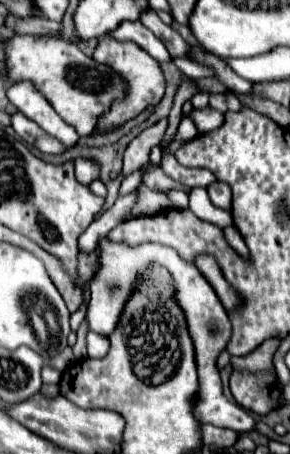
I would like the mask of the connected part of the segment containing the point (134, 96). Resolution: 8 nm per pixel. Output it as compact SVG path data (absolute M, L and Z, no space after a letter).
M103 36L93 52L93 58L99 60L99 64L111 66L115 72L119 72L119 76L127 80L127 96L123 96L123 100L115 100L115 104L111 104L107 114L99 116L99 126L95 128L95 132L99 134L113 132L125 122L139 116L147 106L157 106L161 102L165 94L165 78L159 68L159 62L153 56L149 56L143 48L139 48L135 42L119 42L109 36Z

